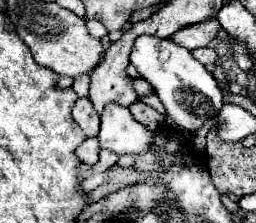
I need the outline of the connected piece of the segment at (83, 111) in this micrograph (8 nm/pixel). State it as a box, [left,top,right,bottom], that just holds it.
[72,98,100,136]

